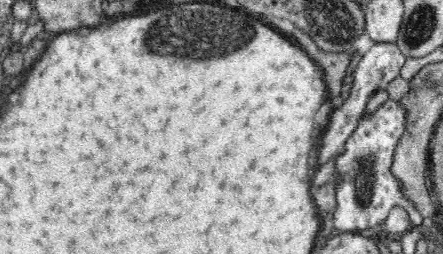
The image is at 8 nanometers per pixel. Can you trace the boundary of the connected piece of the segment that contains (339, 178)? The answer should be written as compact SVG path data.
M389 98L369 116L362 115L358 127L346 139L336 157L333 176L336 176L337 204L328 220L331 231L372 234L383 226L390 211L397 206L408 211L412 223L421 227L420 212L403 196L403 187L391 172L394 150L405 125L405 109L399 101Z

